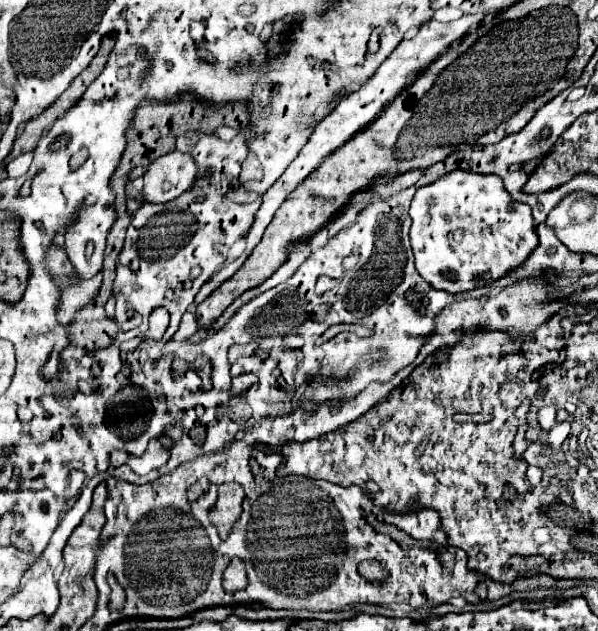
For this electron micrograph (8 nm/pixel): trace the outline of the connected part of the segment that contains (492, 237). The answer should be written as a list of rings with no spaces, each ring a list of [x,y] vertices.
[[[459,170],[451,172],[445,178],[419,188],[411,202],[409,214],[413,218],[409,236],[415,252],[415,268],[421,278],[427,280],[435,290],[443,290],[449,294],[471,292],[507,276],[509,272],[523,266],[523,262],[539,246],[531,208],[527,204],[513,202],[503,188],[503,180],[495,174],[483,176]]]

